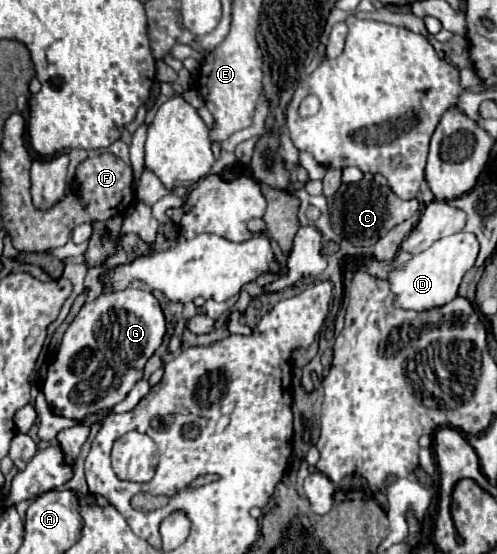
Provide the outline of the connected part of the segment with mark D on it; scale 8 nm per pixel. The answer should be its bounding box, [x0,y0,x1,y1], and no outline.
[388,232,478,312]

